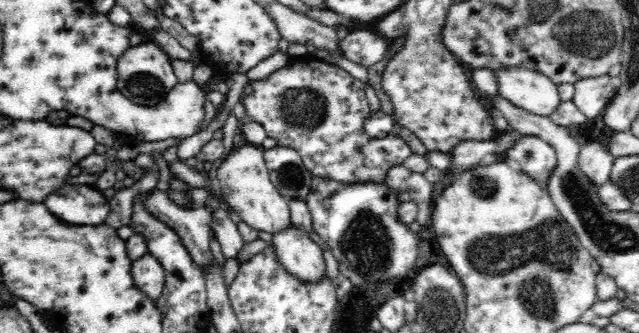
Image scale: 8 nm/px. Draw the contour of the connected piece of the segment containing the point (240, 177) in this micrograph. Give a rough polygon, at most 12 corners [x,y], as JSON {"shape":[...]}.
{"shape":[[261,146],[222,159],[227,208],[273,236],[292,225]]}

